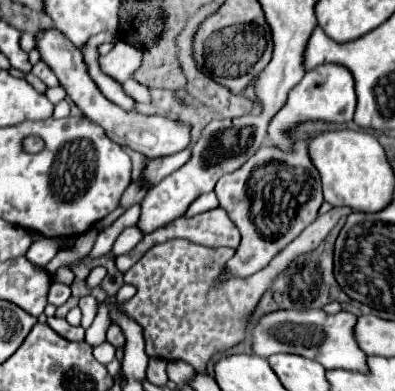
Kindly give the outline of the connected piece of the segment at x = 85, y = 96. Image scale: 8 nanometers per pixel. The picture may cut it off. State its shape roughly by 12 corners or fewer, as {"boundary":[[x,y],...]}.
{"boundary":[[58,29],[38,35],[78,109],[118,145],[148,159],[192,143],[192,127],[160,115],[126,113],[94,85]]}

